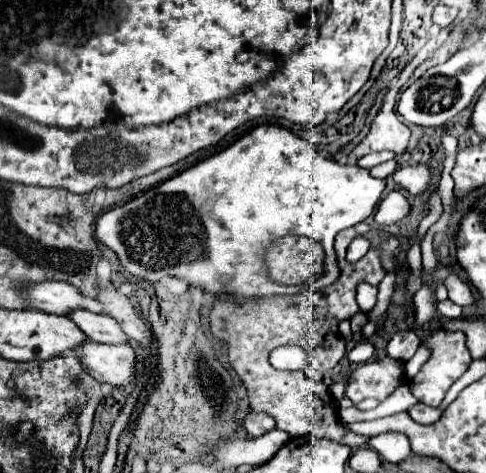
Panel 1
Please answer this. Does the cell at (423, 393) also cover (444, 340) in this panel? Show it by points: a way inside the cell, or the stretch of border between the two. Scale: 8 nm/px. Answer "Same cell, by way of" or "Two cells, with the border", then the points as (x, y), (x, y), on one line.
Same cell, by way of (441, 370)

